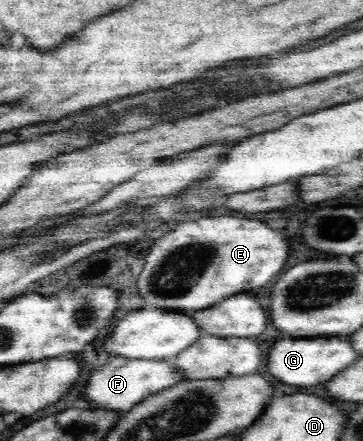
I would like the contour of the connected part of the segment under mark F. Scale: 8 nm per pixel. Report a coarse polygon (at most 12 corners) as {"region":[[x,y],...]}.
{"region":[[113,355],[81,406],[127,412],[177,385],[170,360]]}

